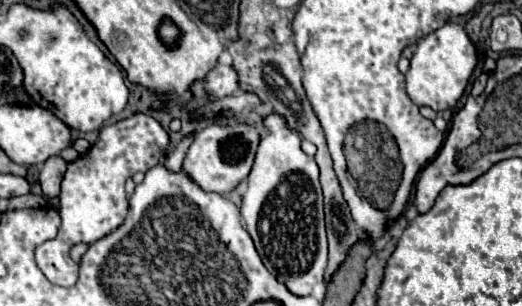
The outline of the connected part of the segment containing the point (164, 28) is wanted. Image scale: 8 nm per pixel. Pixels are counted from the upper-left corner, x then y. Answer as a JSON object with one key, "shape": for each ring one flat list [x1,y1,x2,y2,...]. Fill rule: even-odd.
{"shape":[[164,20,162,26,160,26,160,30,158,30,158,34,160,34,160,38,162,38,164,44,172,46,172,44,176,44,176,40,180,36,180,30,170,20]]}

